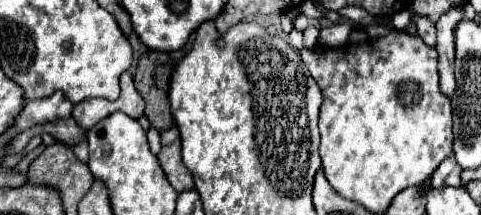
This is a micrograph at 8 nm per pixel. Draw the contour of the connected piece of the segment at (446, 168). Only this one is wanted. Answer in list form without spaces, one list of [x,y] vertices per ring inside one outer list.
[[[453,155],[449,159],[445,159],[445,163],[441,163],[441,167],[437,167],[437,171],[431,175],[431,187],[441,187],[441,185],[453,185],[459,187],[461,185],[461,167],[455,163]]]

